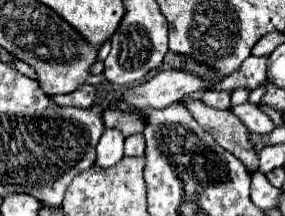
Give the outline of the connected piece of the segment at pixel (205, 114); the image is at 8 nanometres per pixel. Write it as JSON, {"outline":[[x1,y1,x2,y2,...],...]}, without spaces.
{"outline":[[187,100,185,106,201,124,201,128,209,132,225,150,235,154,249,172,259,170,259,156,253,144,249,144,251,132,245,128,245,124,241,124,241,120,237,120,237,116,233,116,231,110,215,110,205,106,201,100]]}

